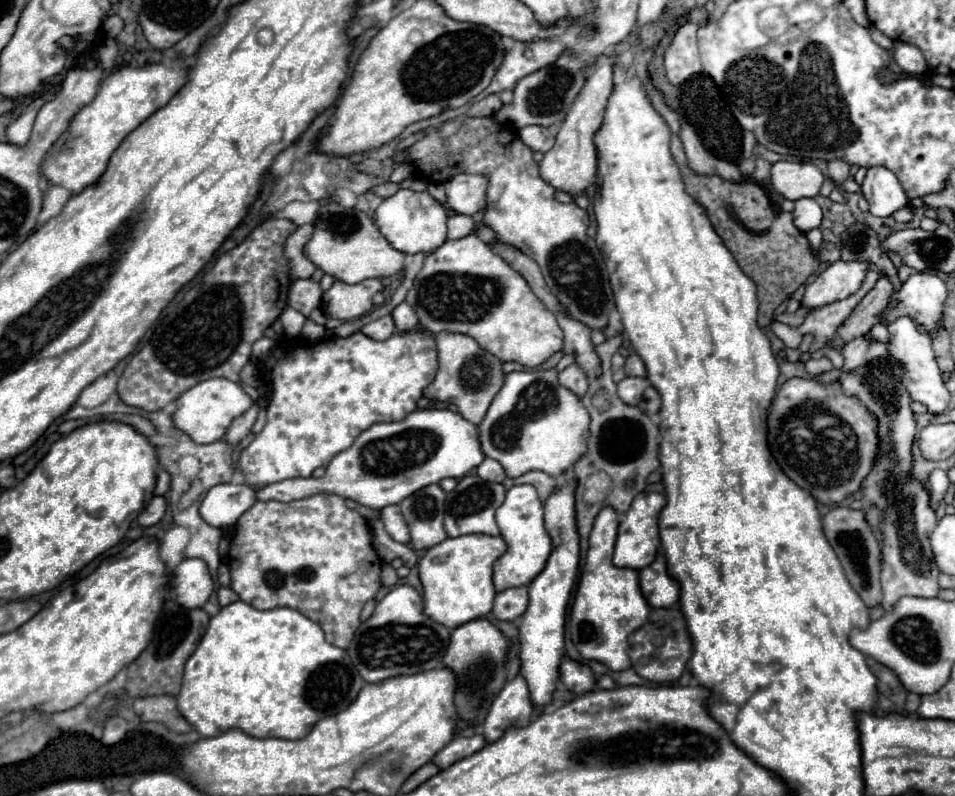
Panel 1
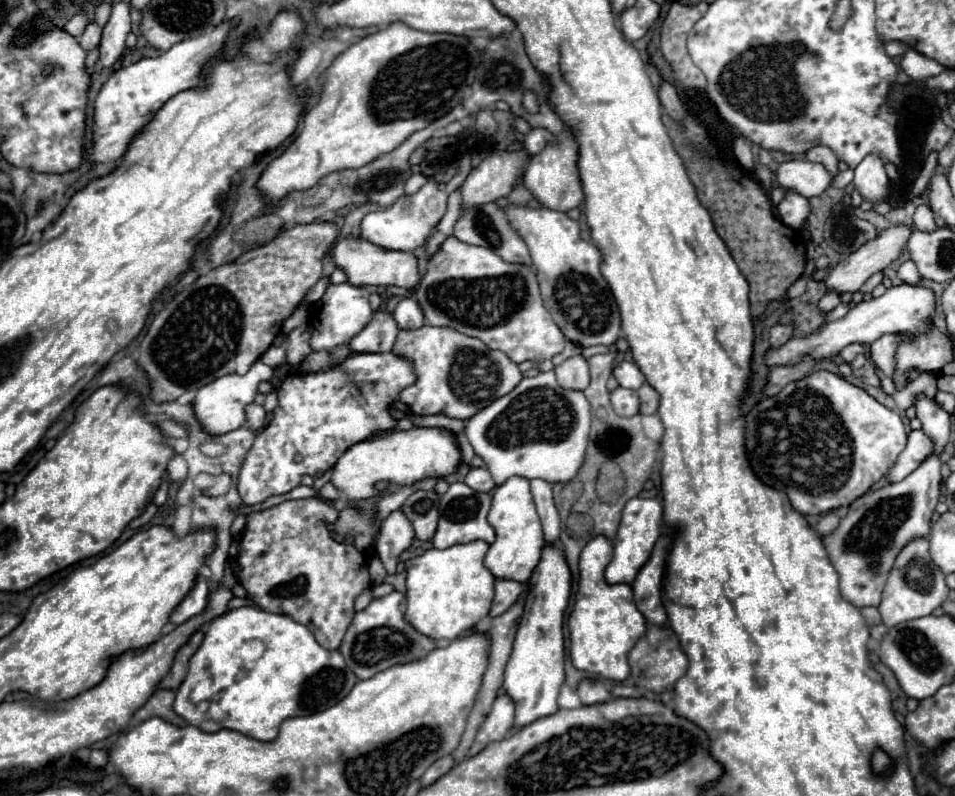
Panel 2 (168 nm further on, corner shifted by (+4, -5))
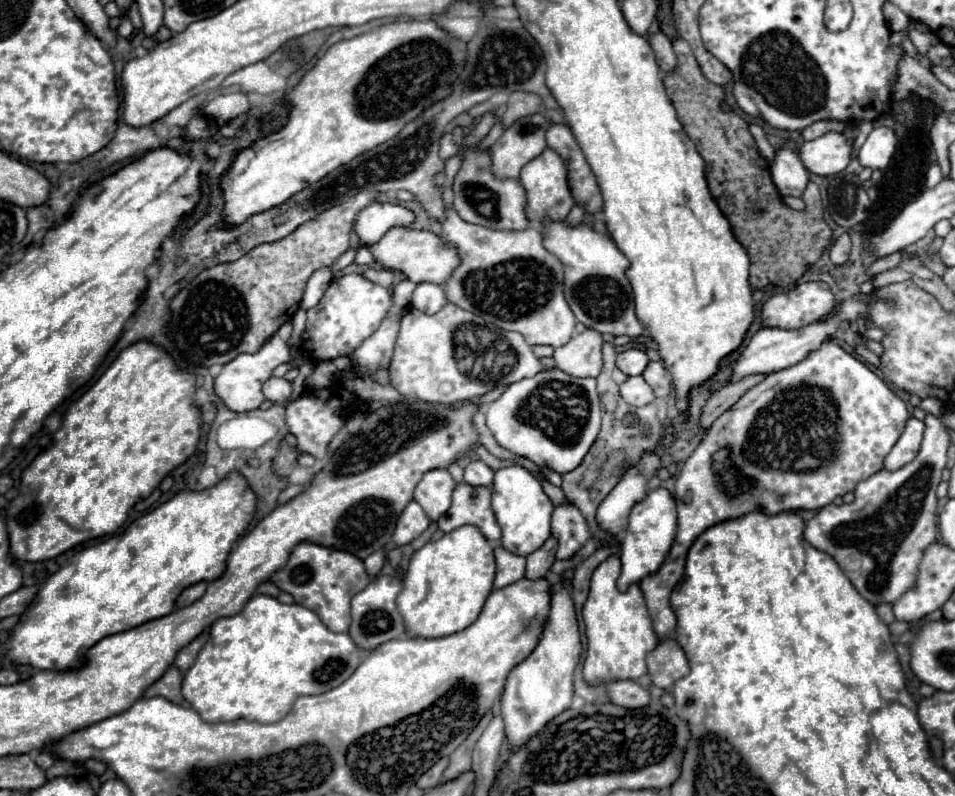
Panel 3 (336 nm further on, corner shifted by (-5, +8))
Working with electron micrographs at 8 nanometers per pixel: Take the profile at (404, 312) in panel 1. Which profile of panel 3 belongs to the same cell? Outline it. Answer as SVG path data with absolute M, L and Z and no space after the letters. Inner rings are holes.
M424 282L416 286L414 296L412 296L412 306L416 310L436 314L444 304L446 304L446 294L442 286L432 284L432 282Z

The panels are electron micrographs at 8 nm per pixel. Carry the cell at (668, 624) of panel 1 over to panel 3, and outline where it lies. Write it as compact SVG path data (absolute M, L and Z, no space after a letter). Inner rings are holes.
M674 638L662 640L646 656L646 664L648 664L648 676L650 676L652 684L658 688L664 688L664 690L670 690L678 678L682 678L690 672L688 660L686 660L682 648L678 648Z

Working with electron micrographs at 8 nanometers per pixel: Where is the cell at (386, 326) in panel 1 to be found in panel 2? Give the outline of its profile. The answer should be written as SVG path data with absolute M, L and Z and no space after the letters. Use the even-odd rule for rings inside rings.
M375 311L371 323L357 333L349 347L355 353L383 353L383 351L391 351L395 337L399 333L399 327L395 325L391 313L385 311Z

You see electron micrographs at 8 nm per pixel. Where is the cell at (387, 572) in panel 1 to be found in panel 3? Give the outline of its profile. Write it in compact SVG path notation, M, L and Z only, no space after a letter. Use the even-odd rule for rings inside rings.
M412 500L412 502L404 508L404 512L400 514L400 518L398 518L398 522L396 522L396 530L394 530L394 534L392 534L394 544L404 546L404 544L412 542L414 538L418 538L418 536L428 528L428 524L430 524L430 520L428 520L428 516L424 514L422 506Z

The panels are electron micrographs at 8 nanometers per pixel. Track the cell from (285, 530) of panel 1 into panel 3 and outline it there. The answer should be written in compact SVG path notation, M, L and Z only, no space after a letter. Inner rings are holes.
M304 542L292 550L288 564L278 570L270 580L282 592L292 594L296 604L316 612L332 632L346 632L350 624L350 600L356 592L360 592L360 588L368 586L370 578L364 570L362 560L352 556L350 552L340 552Z

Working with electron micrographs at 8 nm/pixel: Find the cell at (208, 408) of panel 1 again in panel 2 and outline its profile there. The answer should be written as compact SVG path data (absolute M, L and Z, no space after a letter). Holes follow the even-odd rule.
M255 361L251 365L251 369L245 375L227 375L227 377L219 377L213 383L201 387L193 399L193 411L195 417L201 425L201 429L213 437L217 435L225 435L229 431L235 431L239 427L245 425L245 407L249 403L253 403L255 395L257 395L257 385L263 381L269 381L273 375L273 369L265 363Z

